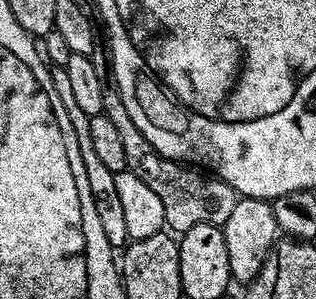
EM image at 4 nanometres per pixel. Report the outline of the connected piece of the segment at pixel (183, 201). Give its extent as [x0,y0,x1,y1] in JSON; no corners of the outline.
[113,123,236,233]

